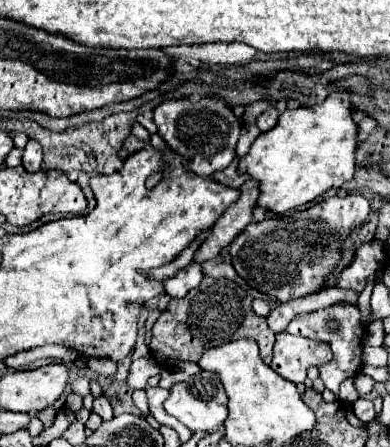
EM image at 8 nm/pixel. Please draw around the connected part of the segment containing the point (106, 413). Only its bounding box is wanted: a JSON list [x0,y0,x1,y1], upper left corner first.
[93,395,113,421]

